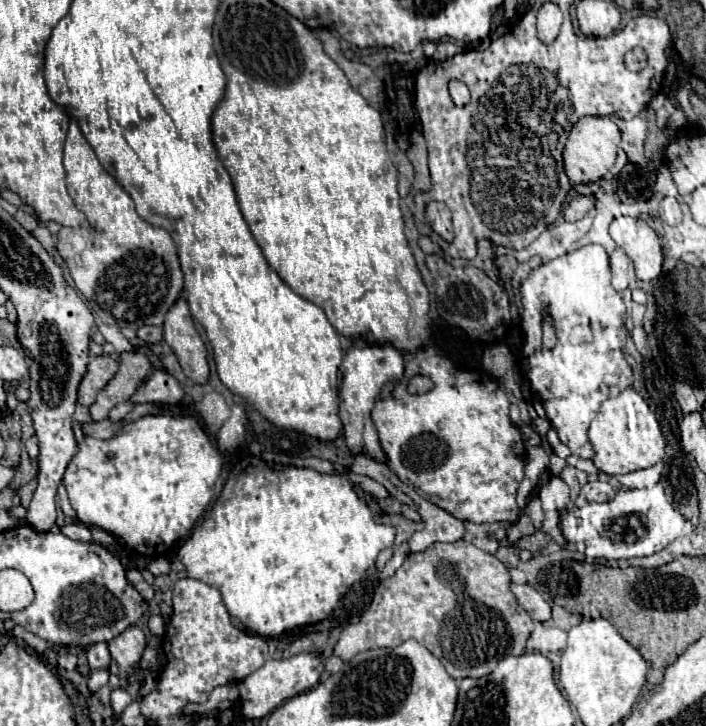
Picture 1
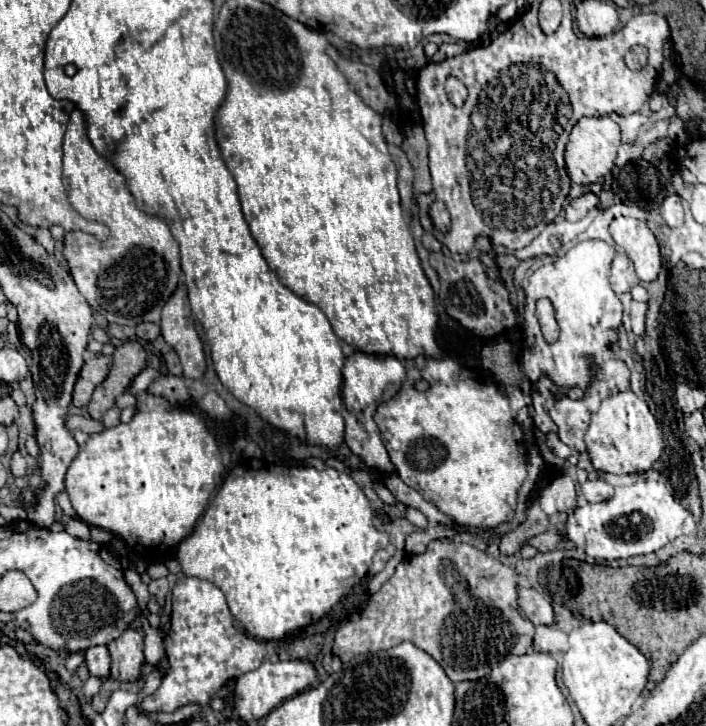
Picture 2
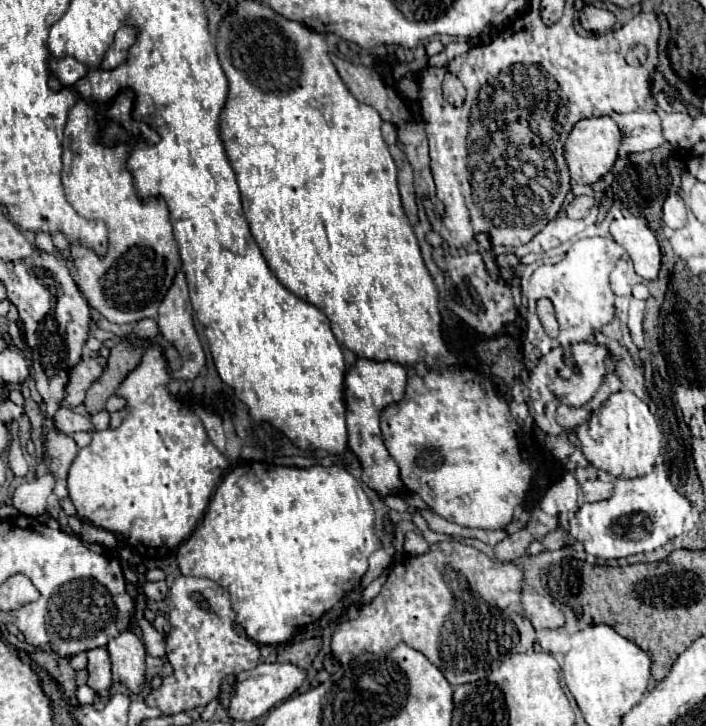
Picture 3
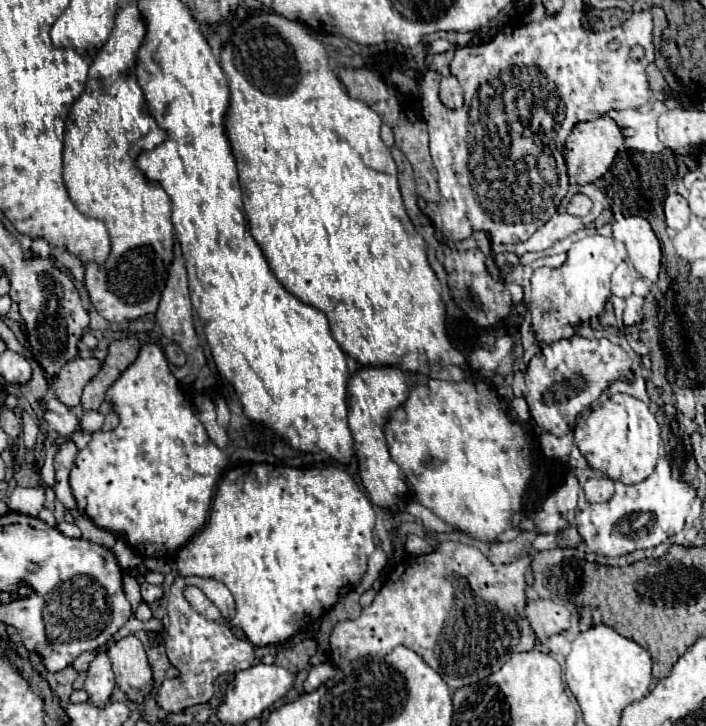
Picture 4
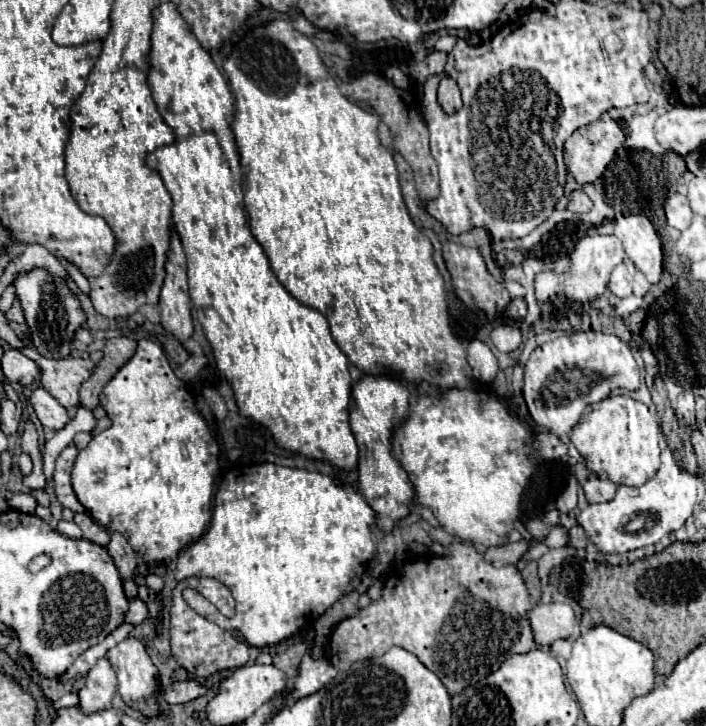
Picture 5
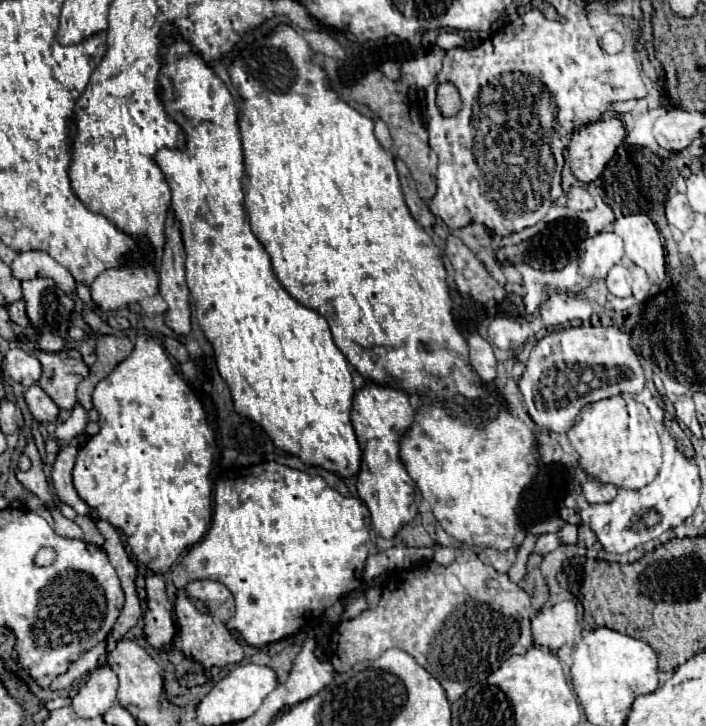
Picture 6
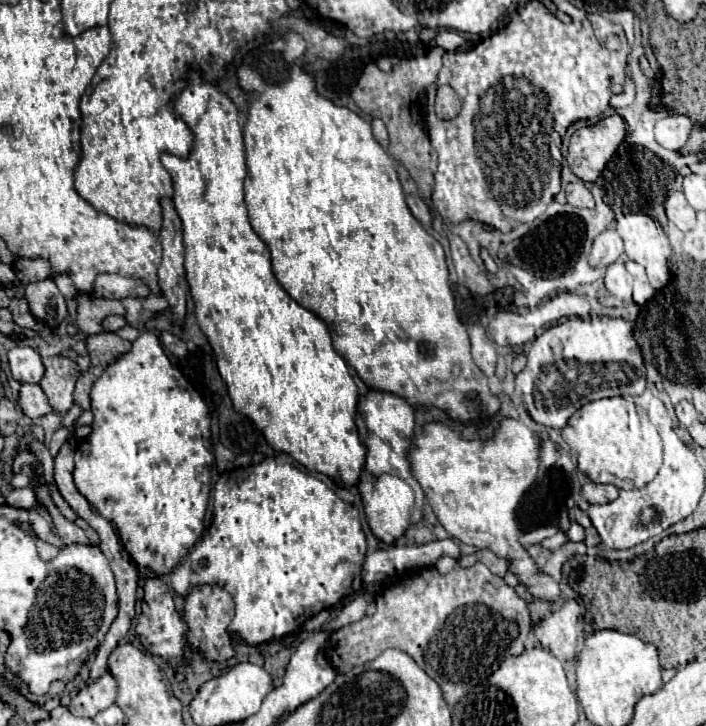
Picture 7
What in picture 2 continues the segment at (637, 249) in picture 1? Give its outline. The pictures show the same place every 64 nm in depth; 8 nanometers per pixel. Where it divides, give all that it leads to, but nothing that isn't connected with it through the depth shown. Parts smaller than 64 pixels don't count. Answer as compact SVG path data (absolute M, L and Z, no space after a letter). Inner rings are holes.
M614 218L610 224L610 234L614 242L630 256L636 266L640 280L656 280L662 268L662 256L656 236L650 228L636 218Z

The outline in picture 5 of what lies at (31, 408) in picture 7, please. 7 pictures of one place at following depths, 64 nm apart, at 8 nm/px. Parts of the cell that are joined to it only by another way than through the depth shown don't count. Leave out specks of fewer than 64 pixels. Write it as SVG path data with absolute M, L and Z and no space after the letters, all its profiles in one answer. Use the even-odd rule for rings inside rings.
M34 388L30 394L30 402L44 428L60 430L62 426L68 424L70 418L66 414L66 408L60 406L60 402L56 398L52 398L44 388Z

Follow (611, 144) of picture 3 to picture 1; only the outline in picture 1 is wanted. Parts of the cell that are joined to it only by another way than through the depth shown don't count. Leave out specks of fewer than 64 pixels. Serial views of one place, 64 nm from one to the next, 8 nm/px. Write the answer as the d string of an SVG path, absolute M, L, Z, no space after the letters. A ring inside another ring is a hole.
M608 116L580 118L574 124L574 128L566 140L566 148L564 148L564 168L566 168L570 182L572 184L590 184L590 182L604 178L616 162L618 148L620 148L620 130Z

